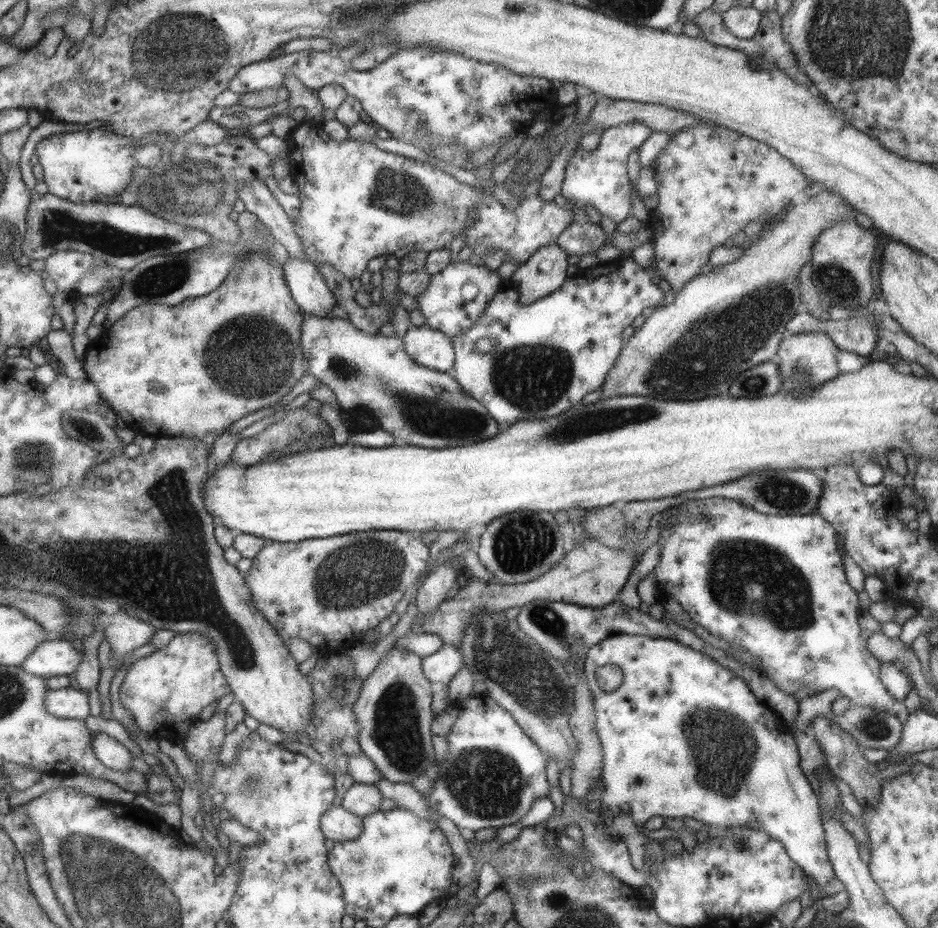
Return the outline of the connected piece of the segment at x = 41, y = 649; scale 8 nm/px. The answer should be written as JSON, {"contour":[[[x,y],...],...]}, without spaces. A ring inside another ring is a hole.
{"contour":[[[45,639],[20,667],[28,673],[47,679],[52,676],[73,676],[75,668],[83,660],[82,647],[70,640]]]}

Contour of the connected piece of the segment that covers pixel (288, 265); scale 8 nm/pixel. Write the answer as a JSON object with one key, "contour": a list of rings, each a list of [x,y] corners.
{"contour":[[[289,256],[282,264],[282,273],[289,294],[301,311],[318,317],[333,318],[330,308],[336,304],[336,300],[327,290],[316,265]]]}

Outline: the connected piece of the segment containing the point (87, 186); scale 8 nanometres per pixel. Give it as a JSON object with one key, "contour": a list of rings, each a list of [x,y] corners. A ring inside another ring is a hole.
{"contour":[[[107,128],[43,138],[35,146],[34,153],[37,164],[43,169],[47,193],[75,204],[97,202],[97,196],[118,196],[129,185],[135,167],[147,171],[159,164],[160,147],[153,143],[135,146],[137,141],[114,134]]]}

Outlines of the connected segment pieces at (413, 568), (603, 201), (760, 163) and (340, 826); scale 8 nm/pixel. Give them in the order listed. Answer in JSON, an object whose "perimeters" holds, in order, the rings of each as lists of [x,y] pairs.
{"perimeters":[[[[368,530],[363,532],[349,532],[328,536],[323,538],[309,538],[299,542],[277,542],[268,540],[261,547],[259,553],[252,558],[250,569],[243,575],[245,585],[251,593],[251,604],[255,611],[273,627],[273,631],[279,636],[283,643],[289,638],[299,638],[305,640],[312,649],[319,649],[323,654],[347,650],[355,644],[362,643],[362,638],[368,629],[375,629],[384,619],[387,619],[394,612],[395,604],[399,599],[416,583],[417,576],[424,570],[427,564],[428,548],[421,542],[419,533],[409,535],[396,530]]],[[[627,122],[607,128],[600,134],[599,146],[591,152],[585,152],[577,146],[577,150],[567,159],[565,178],[560,188],[561,196],[568,202],[575,202],[577,206],[590,204],[599,214],[611,218],[616,224],[623,221],[631,210],[626,158],[629,152],[643,144],[651,132],[651,129],[639,122]]],[[[697,124],[671,133],[669,142],[657,153],[650,168],[653,169],[657,192],[657,206],[653,209],[655,224],[649,226],[655,232],[652,239],[655,268],[675,294],[688,280],[700,274],[699,268],[708,262],[709,253],[715,247],[731,240],[735,232],[742,231],[749,220],[759,223],[774,220],[793,194],[813,184],[775,149],[727,128],[709,124]]],[[[331,805],[320,818],[323,836],[334,843],[355,840],[361,834],[362,828],[362,817],[352,815],[341,805]]]]}

